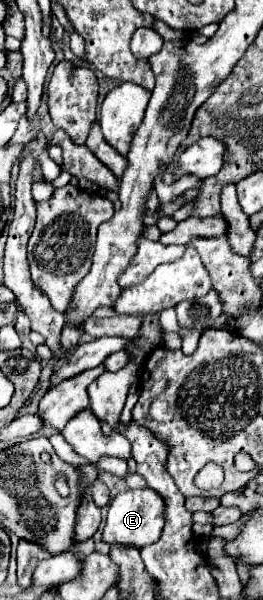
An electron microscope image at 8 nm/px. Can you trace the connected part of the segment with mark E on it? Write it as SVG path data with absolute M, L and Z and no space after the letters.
M151 488L127 490L111 500L105 520L103 540L107 544L129 544L143 548L145 544L153 544L159 540L163 532L163 524L165 524L165 500L157 492L153 492Z

